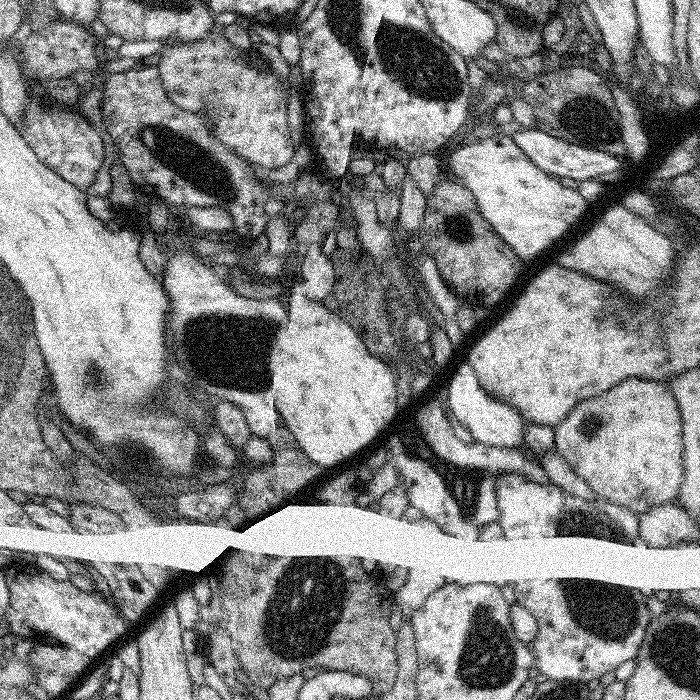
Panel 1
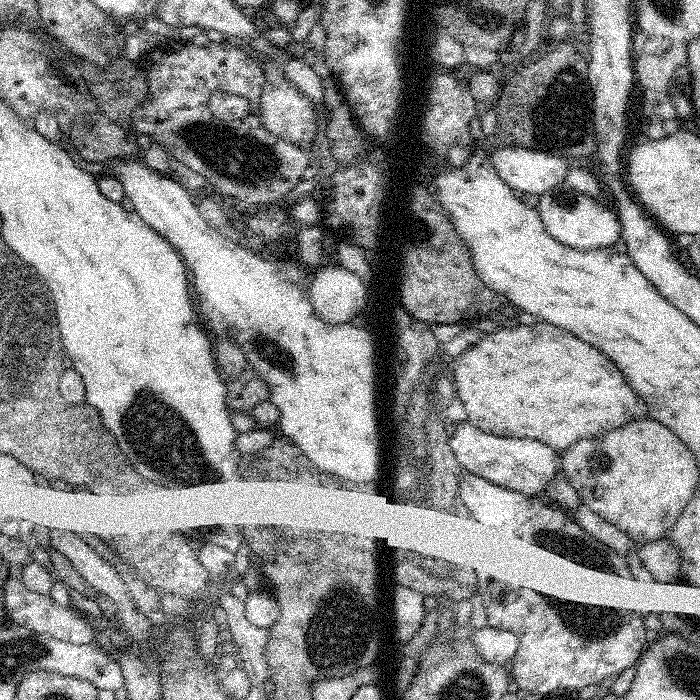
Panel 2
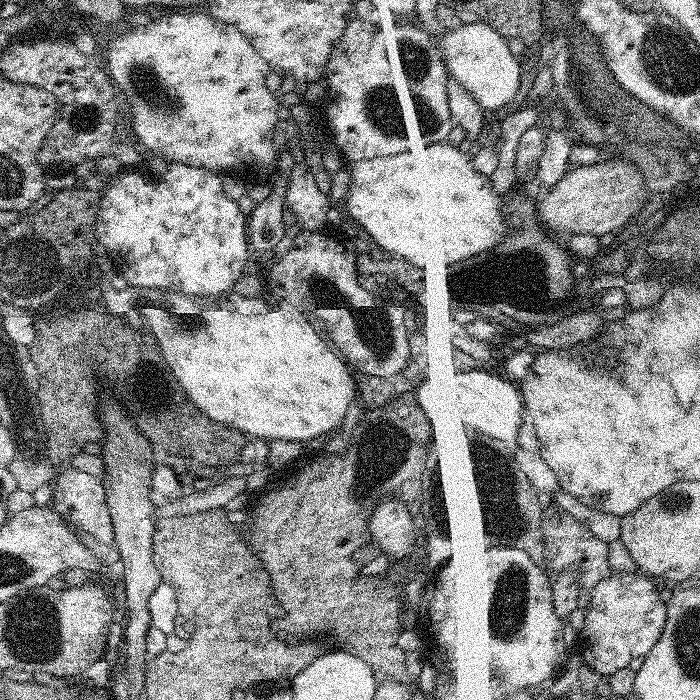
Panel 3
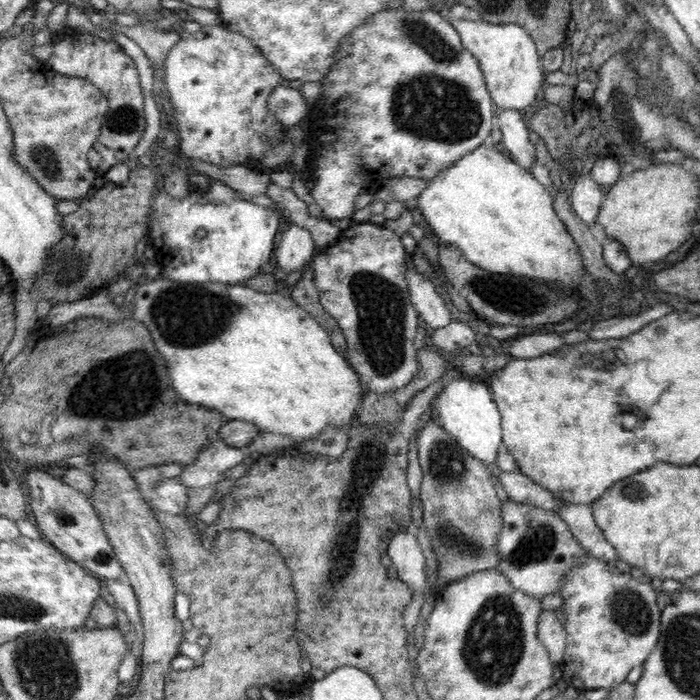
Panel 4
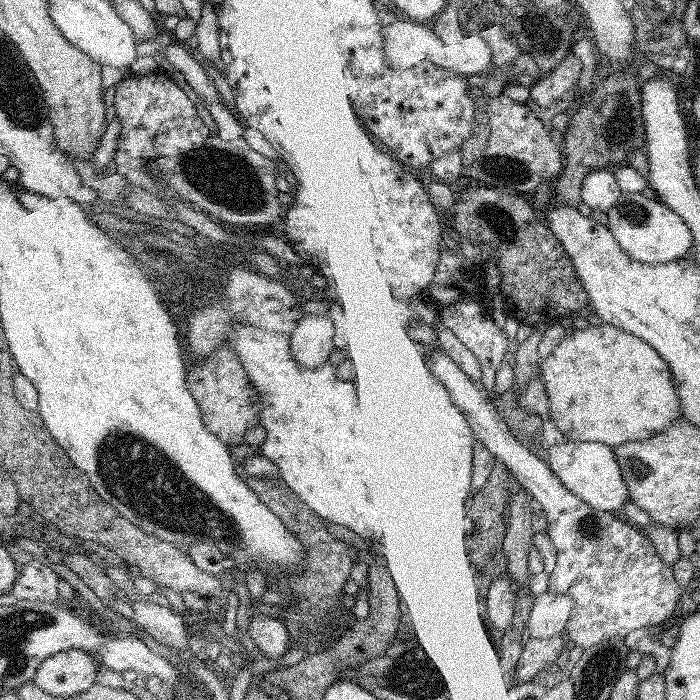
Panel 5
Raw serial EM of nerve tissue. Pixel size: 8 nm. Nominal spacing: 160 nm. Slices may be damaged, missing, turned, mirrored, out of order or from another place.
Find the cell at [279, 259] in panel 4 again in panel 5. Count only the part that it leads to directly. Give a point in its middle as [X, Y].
[314, 339]

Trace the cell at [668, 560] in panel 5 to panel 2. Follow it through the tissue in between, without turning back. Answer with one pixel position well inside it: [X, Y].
[601, 531]

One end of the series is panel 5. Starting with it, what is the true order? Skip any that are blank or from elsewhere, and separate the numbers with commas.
5, 2, 1, 4, 3

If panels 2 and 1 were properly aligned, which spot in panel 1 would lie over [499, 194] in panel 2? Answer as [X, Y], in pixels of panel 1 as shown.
[541, 183]

